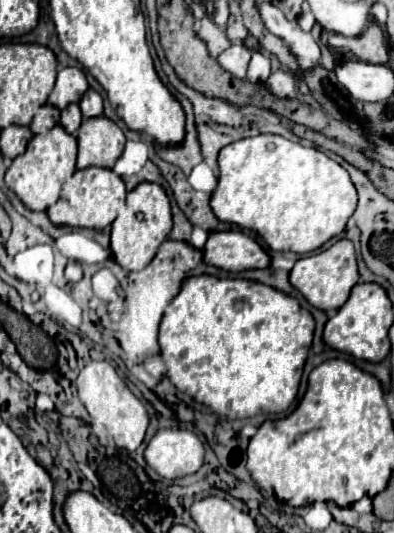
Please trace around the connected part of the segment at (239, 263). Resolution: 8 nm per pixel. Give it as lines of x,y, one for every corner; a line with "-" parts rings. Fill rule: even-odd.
219,231
209,233
203,247
203,261
207,261
207,265
237,273
267,267
269,255
243,231

